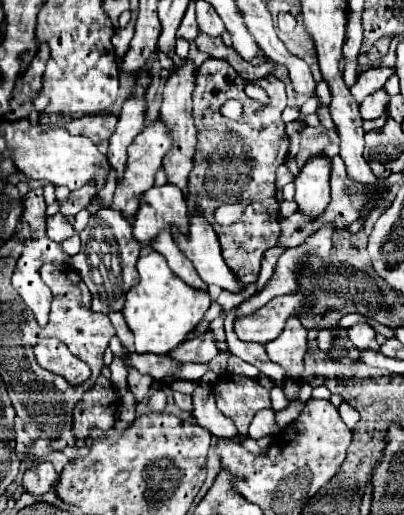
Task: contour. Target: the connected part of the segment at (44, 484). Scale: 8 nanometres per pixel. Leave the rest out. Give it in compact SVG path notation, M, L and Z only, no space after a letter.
M40 462L36 466L30 466L24 476L22 476L22 486L26 488L26 492L30 492L32 496L40 496L44 492L48 492L54 482L58 480L58 472L54 470L52 462Z

